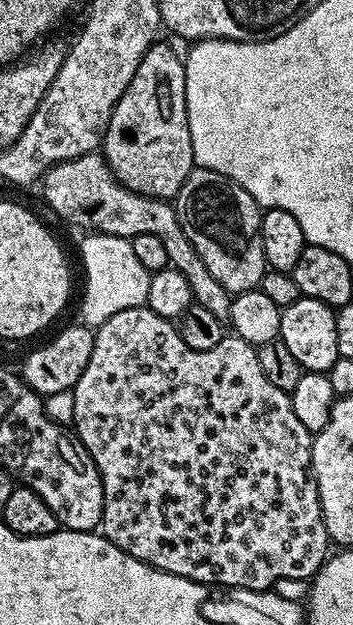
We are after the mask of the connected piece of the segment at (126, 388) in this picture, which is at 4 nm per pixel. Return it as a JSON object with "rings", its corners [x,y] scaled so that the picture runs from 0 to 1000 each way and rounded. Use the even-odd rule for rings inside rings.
{"rings":[[[411,486],[351,493],[351,499],[306,506],[306,512],[295,512],[295,518],[266,528],[261,570],[249,570],[249,589],[238,589],[227,608],[215,608],[204,635],[207,693],[261,730],[295,781],[283,853],[329,870],[329,877],[448,912],[569,931],[586,941],[652,938],[654,946],[762,944],[796,923],[878,928],[901,917],[929,891],[929,862],[895,768],[878,757],[884,696],[873,685],[861,685],[861,678],[850,678],[839,659],[827,659],[819,629],[782,621],[782,614],[768,614],[759,602],[748,602],[722,554],[669,538],[643,538],[623,544],[623,550],[612,550],[612,557],[589,557],[589,563],[555,563],[555,557],[533,557],[533,550],[510,544],[504,523],[484,510],[442,506],[442,499],[431,499]]]}

